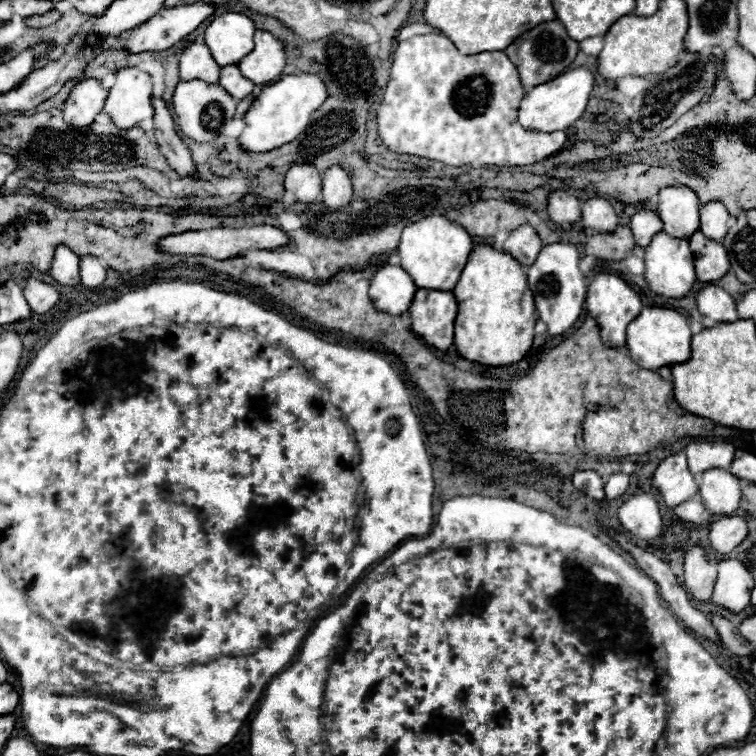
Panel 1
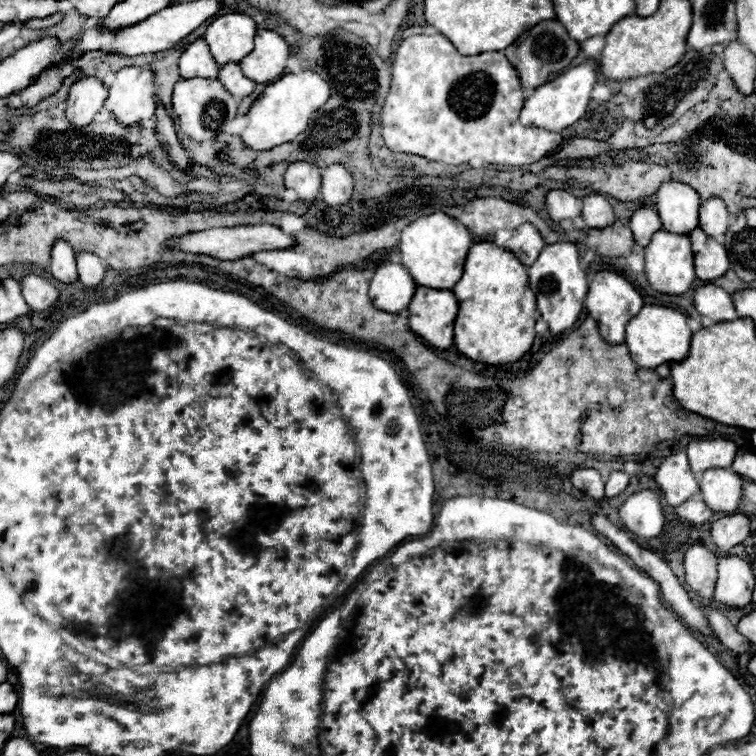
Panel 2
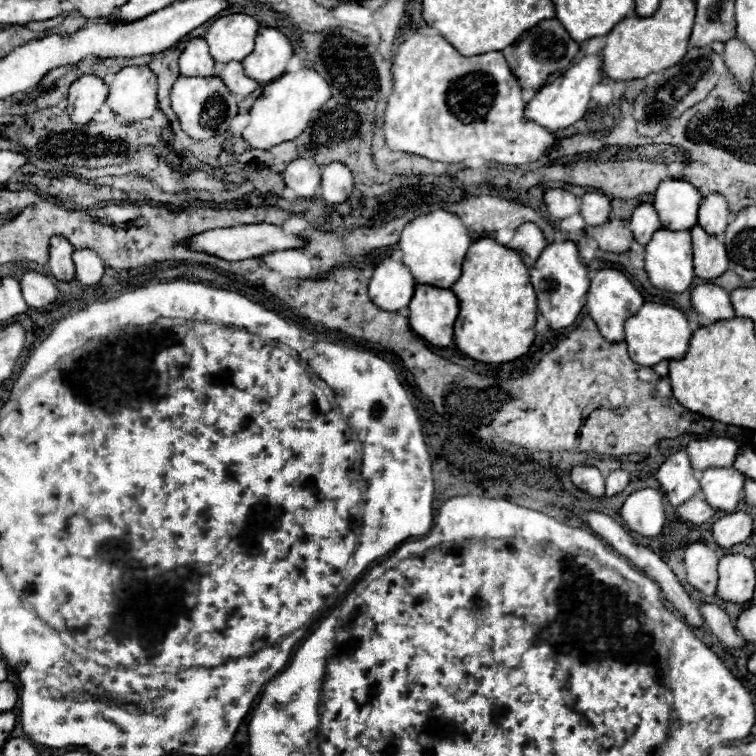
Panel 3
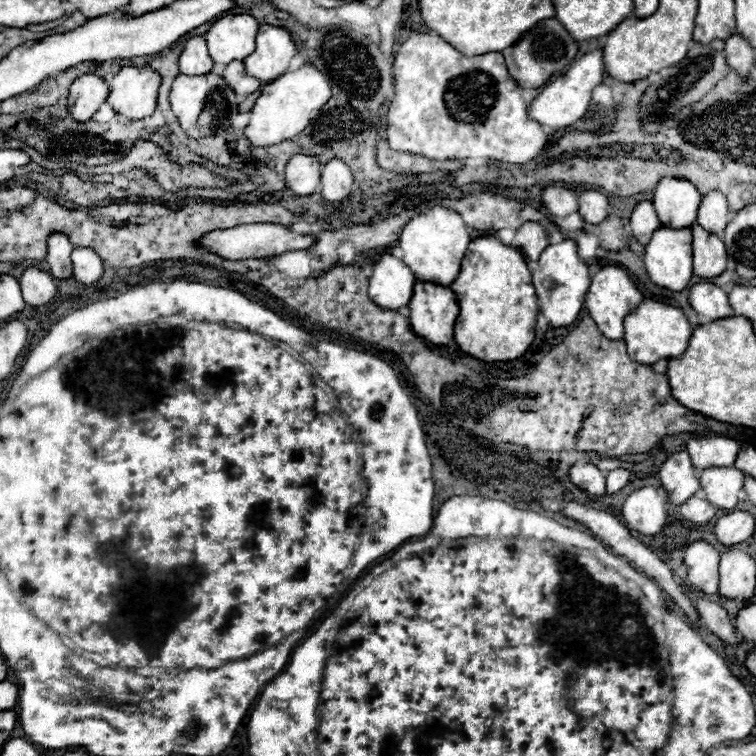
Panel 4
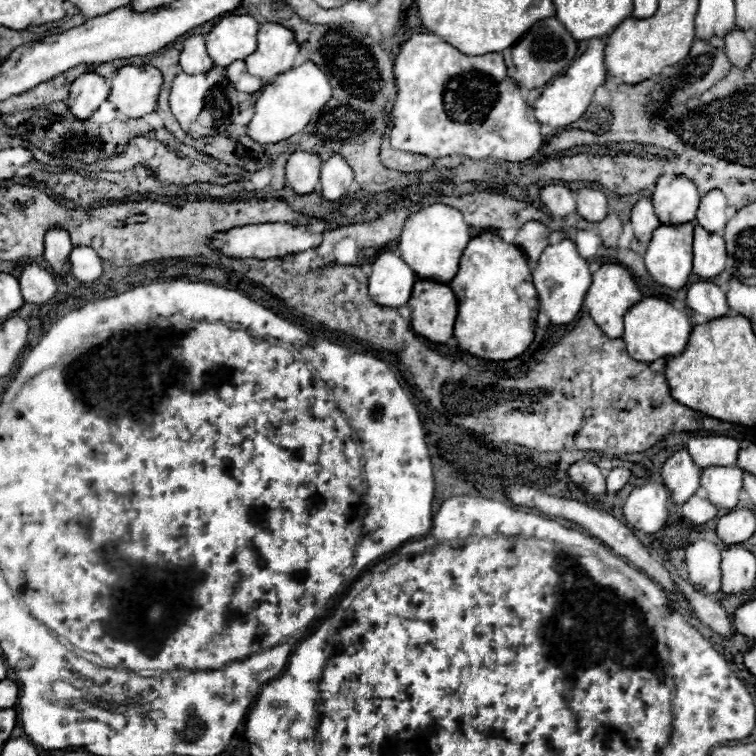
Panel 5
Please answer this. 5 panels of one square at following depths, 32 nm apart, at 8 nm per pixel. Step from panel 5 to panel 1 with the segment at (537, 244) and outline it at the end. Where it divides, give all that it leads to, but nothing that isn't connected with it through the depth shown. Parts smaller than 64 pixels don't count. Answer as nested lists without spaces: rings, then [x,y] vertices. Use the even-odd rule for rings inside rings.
[[[528,224],[512,230],[508,240],[502,244],[502,252],[510,254],[522,266],[530,266],[540,250],[542,250],[542,242],[534,232],[534,228],[530,228]]]

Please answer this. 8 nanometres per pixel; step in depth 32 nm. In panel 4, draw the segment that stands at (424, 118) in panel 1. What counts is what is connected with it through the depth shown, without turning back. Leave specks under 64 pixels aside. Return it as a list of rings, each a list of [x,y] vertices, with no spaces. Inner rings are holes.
[[[412,34],[394,56],[394,98],[386,114],[386,138],[392,150],[420,154],[430,160],[462,160],[462,158],[492,158],[510,164],[524,164],[550,144],[550,136],[542,126],[530,122],[522,88],[508,74],[504,56],[488,52],[480,56],[464,56],[440,36]]]

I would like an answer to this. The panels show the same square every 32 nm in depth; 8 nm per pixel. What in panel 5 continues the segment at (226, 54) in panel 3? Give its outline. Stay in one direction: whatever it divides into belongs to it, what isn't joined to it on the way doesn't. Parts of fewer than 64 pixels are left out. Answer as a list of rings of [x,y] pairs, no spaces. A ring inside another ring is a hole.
[[[244,14],[218,20],[204,38],[214,64],[226,66],[234,60],[244,60],[250,52],[254,52],[256,34],[258,22],[252,16]]]

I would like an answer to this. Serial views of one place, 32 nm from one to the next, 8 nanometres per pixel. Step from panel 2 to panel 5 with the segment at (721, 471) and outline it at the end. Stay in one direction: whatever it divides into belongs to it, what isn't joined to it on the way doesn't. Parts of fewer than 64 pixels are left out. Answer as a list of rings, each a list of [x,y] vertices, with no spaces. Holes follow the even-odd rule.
[[[710,466],[702,470],[700,486],[706,490],[706,498],[716,508],[734,510],[742,490],[744,472],[736,466]]]

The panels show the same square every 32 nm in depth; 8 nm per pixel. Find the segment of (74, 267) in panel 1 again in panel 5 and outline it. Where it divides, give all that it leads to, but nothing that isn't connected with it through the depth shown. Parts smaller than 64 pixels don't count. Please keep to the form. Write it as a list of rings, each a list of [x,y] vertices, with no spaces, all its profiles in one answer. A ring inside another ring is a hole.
[[[52,228],[46,232],[44,238],[44,258],[56,276],[68,276],[70,272],[70,252],[72,252],[72,242],[70,236],[62,228]]]

